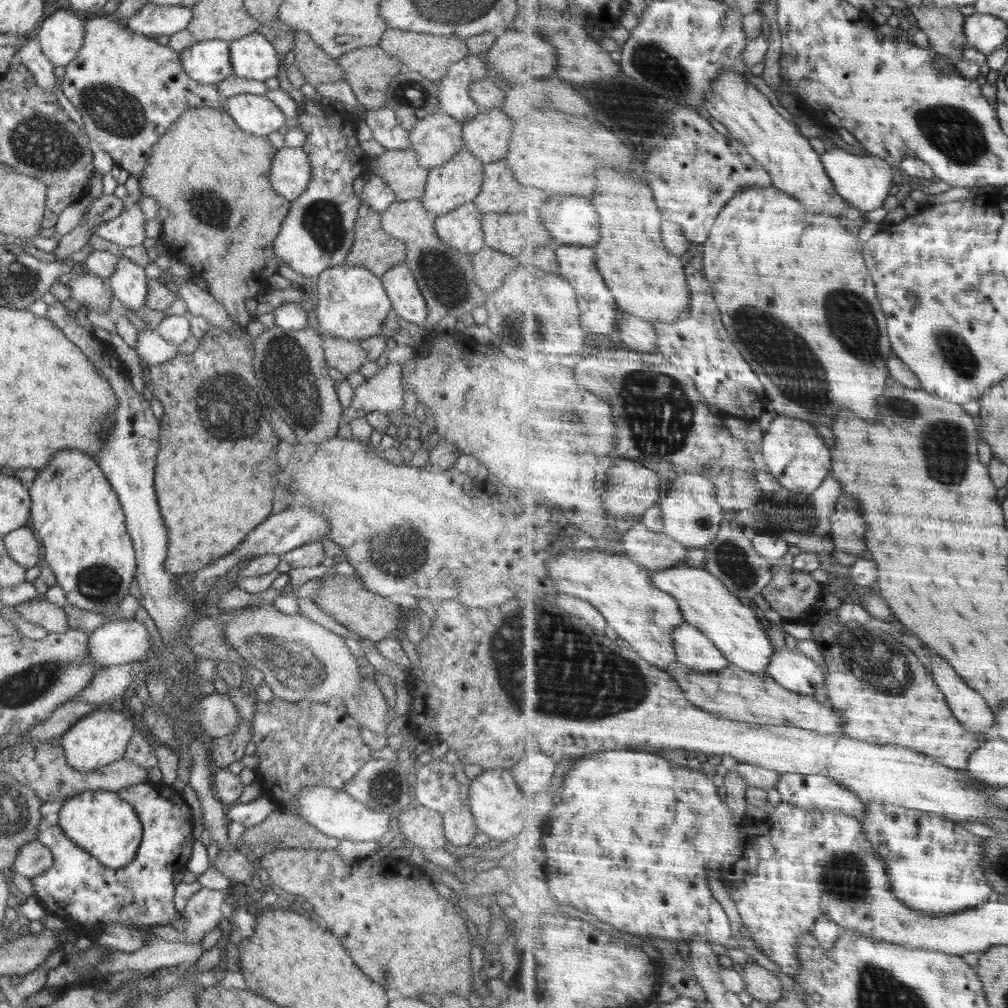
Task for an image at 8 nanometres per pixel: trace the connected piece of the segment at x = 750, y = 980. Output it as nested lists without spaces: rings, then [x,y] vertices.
[[[749,961],[743,973],[746,990],[758,1000],[775,1003],[784,996],[784,982],[776,972],[764,968],[760,964]]]

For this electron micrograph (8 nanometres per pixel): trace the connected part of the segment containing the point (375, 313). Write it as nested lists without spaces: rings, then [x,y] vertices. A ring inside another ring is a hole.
[[[359,266],[326,268],[318,275],[316,291],[311,297],[320,326],[319,332],[353,343],[381,335],[382,324],[392,311],[390,297],[386,294],[381,279],[370,270]]]

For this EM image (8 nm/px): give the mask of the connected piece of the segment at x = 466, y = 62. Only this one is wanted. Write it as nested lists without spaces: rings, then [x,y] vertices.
[[[468,55],[450,66],[446,75],[438,81],[438,102],[442,112],[458,121],[474,118],[484,108],[472,100],[468,88],[478,80],[495,80],[488,73],[488,65],[480,55]]]

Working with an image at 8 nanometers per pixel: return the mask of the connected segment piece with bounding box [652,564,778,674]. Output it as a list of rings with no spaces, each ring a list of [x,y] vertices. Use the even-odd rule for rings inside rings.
[[[680,564],[666,570],[653,570],[654,585],[677,596],[681,601],[686,622],[697,626],[720,648],[733,664],[737,664],[754,674],[767,674],[774,654],[774,642],[768,636],[766,621],[756,614],[751,604],[744,604],[737,593],[730,591],[729,585],[704,567]]]

